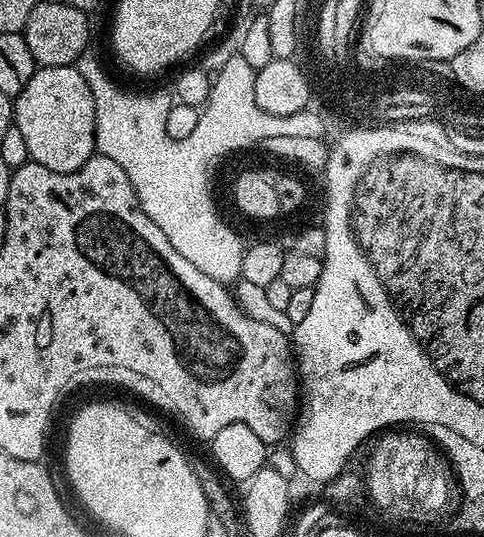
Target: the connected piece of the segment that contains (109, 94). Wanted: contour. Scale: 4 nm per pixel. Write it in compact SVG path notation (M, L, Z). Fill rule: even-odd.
M92 52L83 54L76 61L75 68L82 72L82 80L90 84L90 96L94 96L96 153L110 156L110 160L130 176L130 184L134 184L142 212L162 228L166 240L174 244L184 259L190 260L194 268L206 272L206 276L214 276L214 280L235 283L242 272L246 246L216 215L212 190L208 187L216 161L235 150L255 147L270 136L309 136L318 132L319 123L304 109L290 116L262 112L254 100L256 70L246 64L238 52L233 52L224 69L215 75L206 103L206 120L200 121L185 139L172 139L167 134L166 118L173 103L166 95L131 94L123 90L118 83L112 82Z

